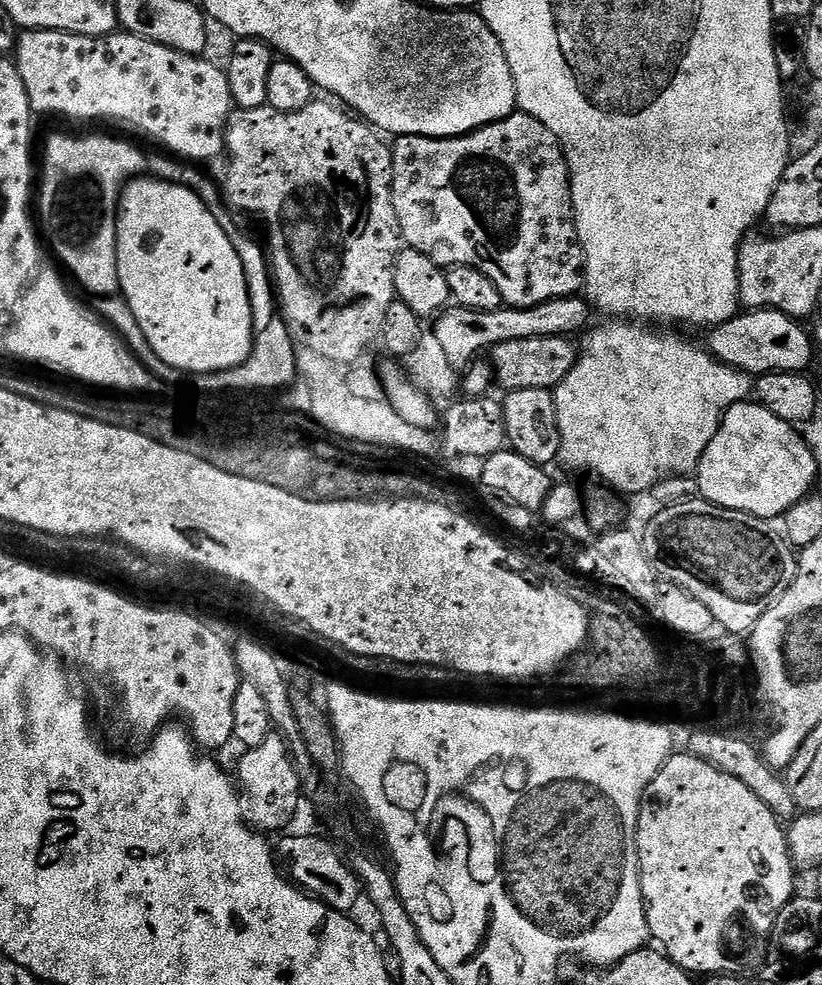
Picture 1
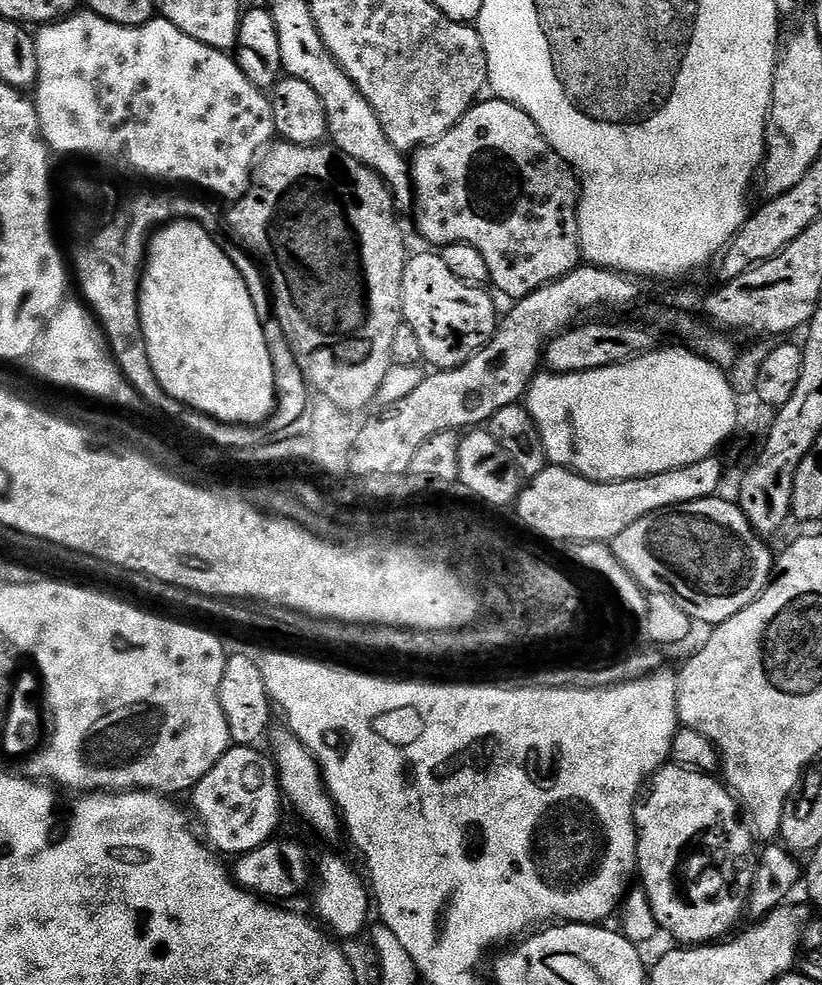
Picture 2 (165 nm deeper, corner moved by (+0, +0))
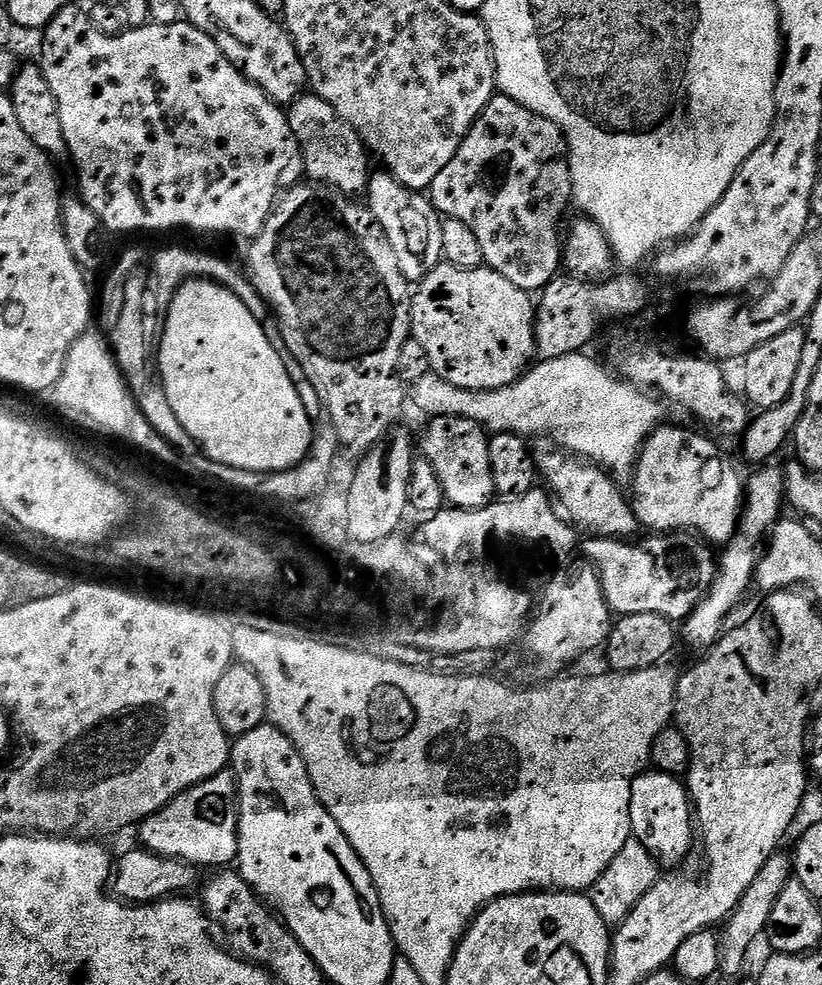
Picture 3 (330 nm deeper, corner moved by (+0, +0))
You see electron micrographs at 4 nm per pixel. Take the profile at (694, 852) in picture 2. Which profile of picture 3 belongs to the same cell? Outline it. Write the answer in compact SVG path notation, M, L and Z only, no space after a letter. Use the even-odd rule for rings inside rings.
M641 772L630 790L630 822L634 839L665 869L675 869L675 864L687 858L692 840L694 844L694 809L685 781L665 772Z

